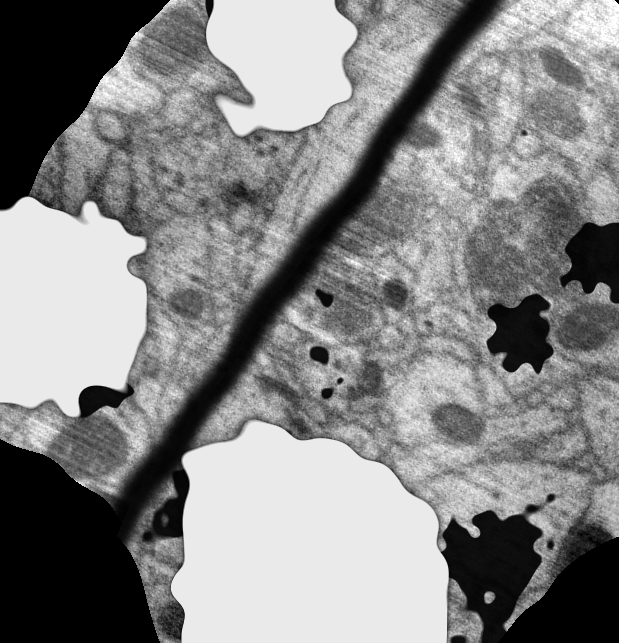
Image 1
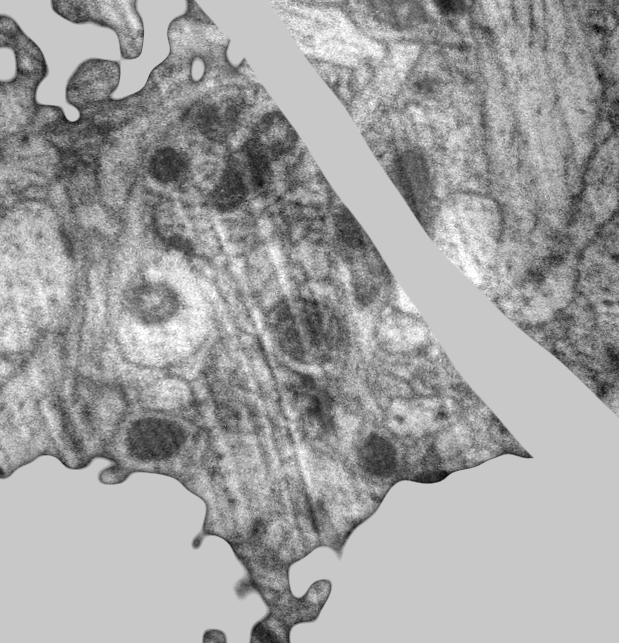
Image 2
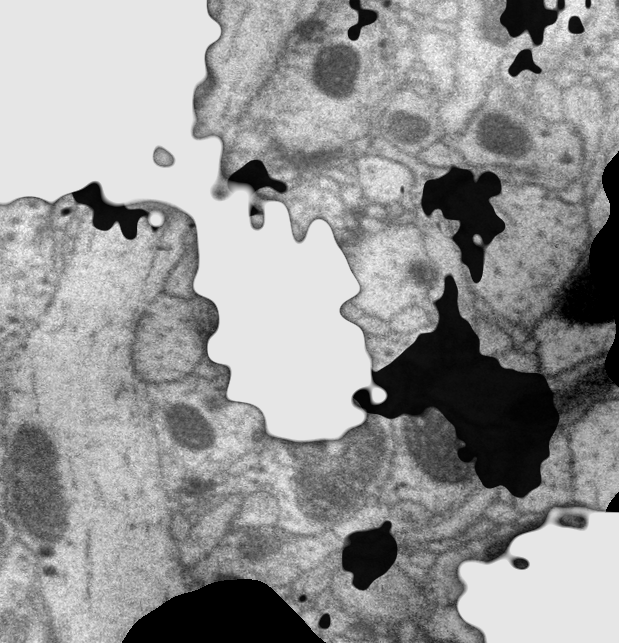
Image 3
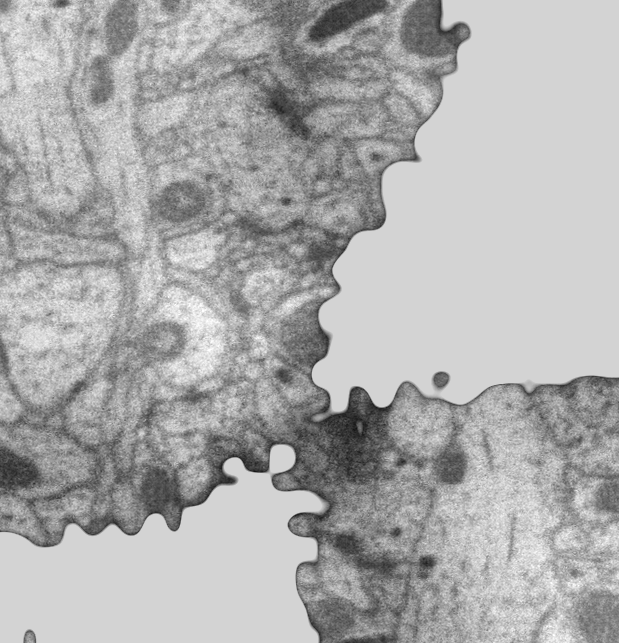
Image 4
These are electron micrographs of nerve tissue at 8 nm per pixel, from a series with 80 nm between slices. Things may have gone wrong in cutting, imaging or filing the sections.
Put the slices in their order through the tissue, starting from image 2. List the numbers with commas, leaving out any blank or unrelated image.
2, 4, 1, 3

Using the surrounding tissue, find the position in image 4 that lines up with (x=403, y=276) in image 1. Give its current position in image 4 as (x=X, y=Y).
(x=295, y=399)

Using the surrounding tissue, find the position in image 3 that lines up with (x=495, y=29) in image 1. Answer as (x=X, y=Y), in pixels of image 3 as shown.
(x=158, y=553)

